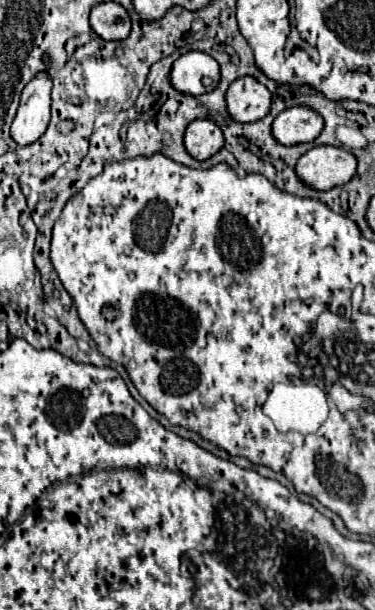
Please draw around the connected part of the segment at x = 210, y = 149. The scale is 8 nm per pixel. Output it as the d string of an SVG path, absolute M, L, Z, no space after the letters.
M193 120L185 132L185 148L197 160L207 160L225 144L221 128L213 120Z

